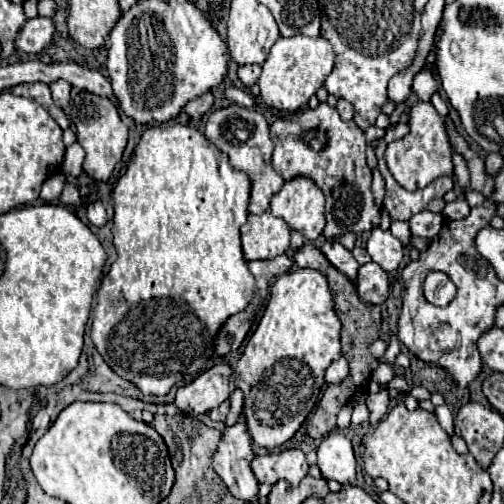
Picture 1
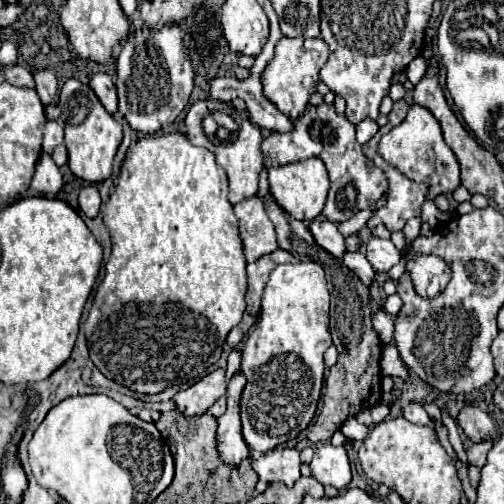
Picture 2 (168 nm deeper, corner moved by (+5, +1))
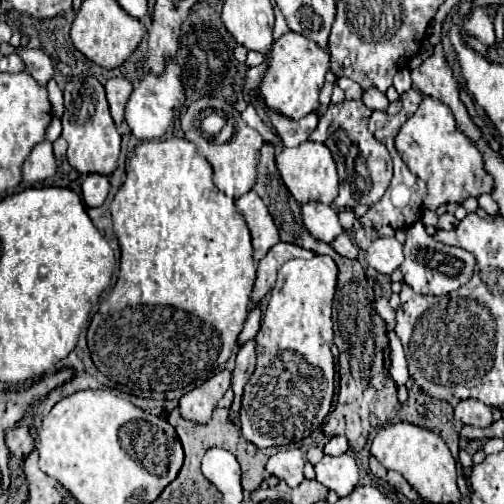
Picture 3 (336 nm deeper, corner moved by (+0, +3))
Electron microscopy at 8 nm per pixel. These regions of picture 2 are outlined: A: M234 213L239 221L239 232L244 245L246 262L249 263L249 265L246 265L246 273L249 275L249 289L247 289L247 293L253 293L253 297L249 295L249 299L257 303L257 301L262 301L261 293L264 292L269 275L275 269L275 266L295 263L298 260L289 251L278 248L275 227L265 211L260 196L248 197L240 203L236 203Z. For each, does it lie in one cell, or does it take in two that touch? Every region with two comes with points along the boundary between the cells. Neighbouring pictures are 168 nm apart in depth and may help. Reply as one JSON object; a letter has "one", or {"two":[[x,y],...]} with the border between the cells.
{"A":{"two":[[277,248],[263,255],[249,263]]}}

